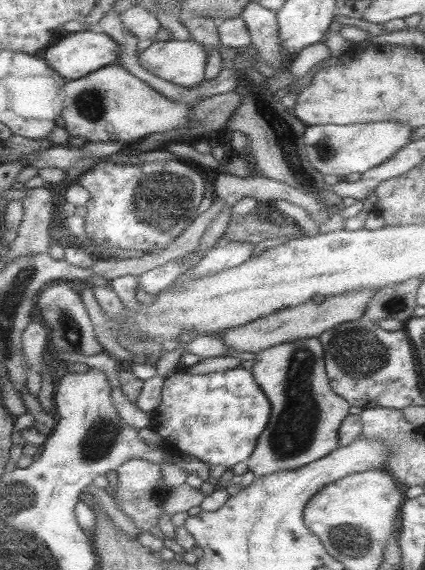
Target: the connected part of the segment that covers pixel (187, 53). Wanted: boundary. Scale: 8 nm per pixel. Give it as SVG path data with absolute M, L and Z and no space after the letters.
M162 40L138 54L137 63L153 76L188 88L204 80L205 47L194 41Z

